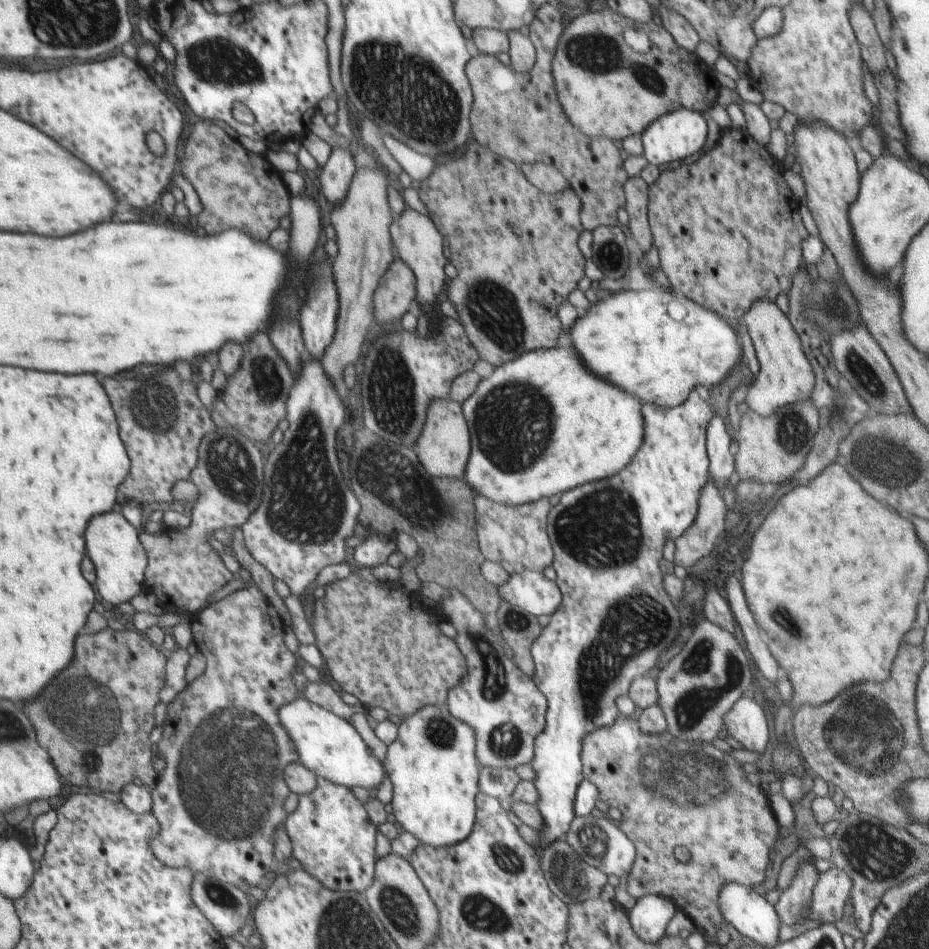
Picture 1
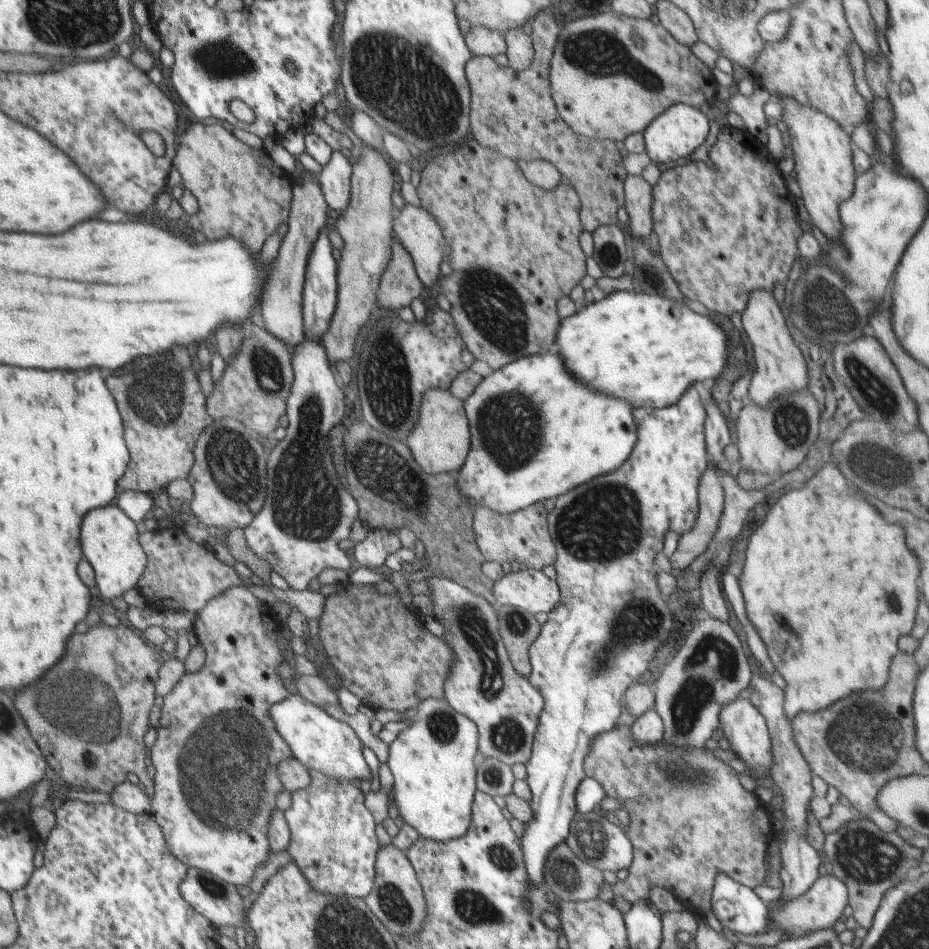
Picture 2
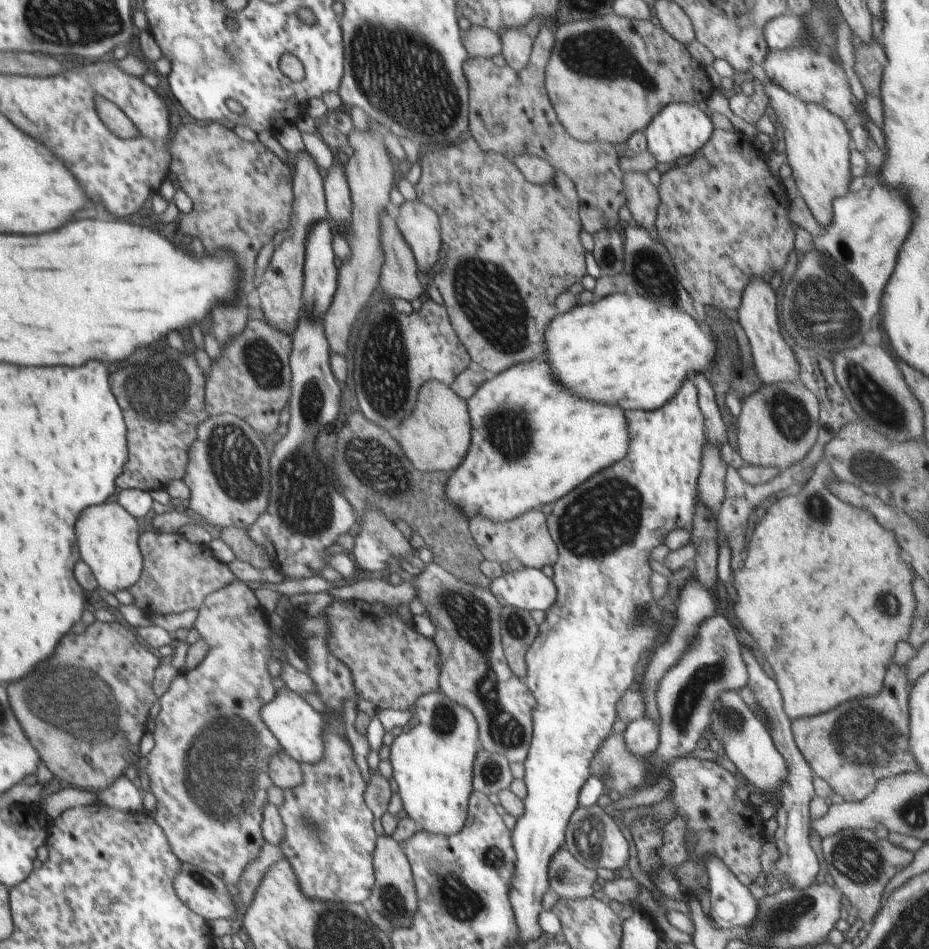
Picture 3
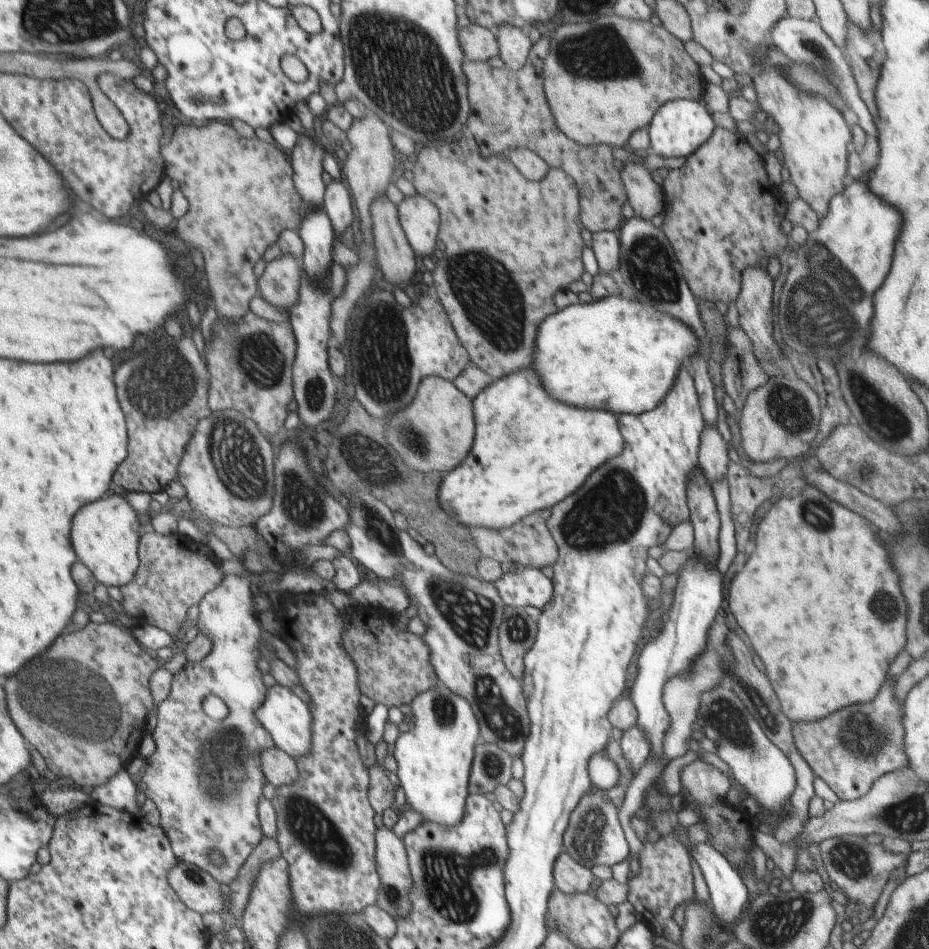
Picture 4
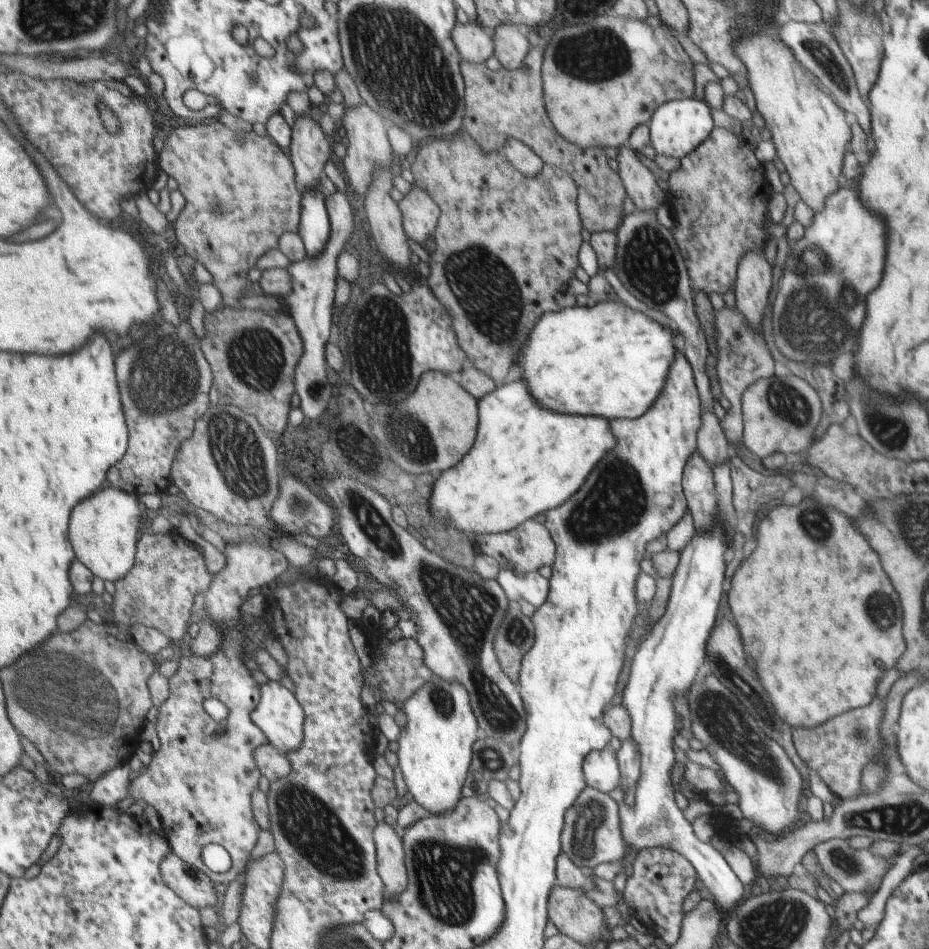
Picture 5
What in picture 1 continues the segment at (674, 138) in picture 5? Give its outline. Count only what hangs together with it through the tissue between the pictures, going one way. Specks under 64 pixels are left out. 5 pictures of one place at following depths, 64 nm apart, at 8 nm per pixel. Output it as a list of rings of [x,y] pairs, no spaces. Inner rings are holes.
[[[676,108],[675,111],[661,115],[639,134],[642,142],[641,153],[653,166],[669,164],[675,160],[688,160],[691,159],[691,154],[695,154],[703,146],[705,134],[707,134],[707,128],[701,114],[697,114],[693,109]]]

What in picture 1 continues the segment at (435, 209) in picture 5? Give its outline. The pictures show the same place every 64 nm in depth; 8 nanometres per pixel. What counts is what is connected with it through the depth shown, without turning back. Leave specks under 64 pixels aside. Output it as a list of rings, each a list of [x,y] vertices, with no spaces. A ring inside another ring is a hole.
[[[406,205],[399,214],[393,216],[388,231],[394,246],[395,257],[399,257],[400,261],[407,264],[408,268],[413,271],[416,290],[414,300],[420,305],[428,319],[431,305],[437,300],[435,294],[439,293],[447,280],[443,273],[445,239],[430,217],[420,214]]]

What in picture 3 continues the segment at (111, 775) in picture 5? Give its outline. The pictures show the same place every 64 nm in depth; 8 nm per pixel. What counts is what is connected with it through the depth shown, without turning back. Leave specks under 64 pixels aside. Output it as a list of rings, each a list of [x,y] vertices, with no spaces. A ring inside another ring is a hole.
[[[125,776],[119,777],[110,787],[97,791],[98,800],[103,806],[130,813],[143,813],[143,794]]]

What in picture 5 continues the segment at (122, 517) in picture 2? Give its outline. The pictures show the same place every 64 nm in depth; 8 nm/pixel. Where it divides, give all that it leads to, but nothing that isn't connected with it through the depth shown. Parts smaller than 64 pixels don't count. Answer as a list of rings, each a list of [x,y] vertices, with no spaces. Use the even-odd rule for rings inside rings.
[[[111,486],[99,489],[73,508],[71,542],[77,558],[103,581],[114,583],[134,568],[141,518],[146,509],[137,497],[135,493]]]

